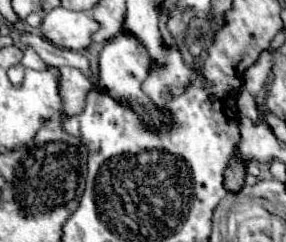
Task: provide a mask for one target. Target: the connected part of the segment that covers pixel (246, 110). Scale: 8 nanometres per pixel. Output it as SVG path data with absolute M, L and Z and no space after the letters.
M240 90L238 92L238 100L236 100L236 108L242 116L250 116L252 122L258 120L258 110L256 110L256 100L248 90Z

